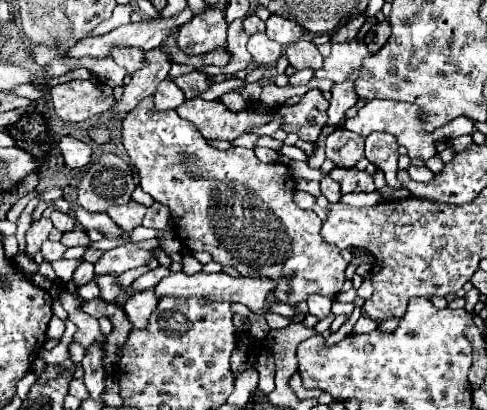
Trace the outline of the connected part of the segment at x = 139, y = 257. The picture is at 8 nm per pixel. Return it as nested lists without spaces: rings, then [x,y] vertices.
[[[146,240],[146,242],[138,242],[138,244],[124,244],[112,250],[106,250],[102,254],[102,258],[94,264],[94,272],[96,276],[104,276],[104,274],[112,274],[118,276],[126,270],[144,266],[150,258],[152,258],[152,250],[158,248],[158,240]]]

